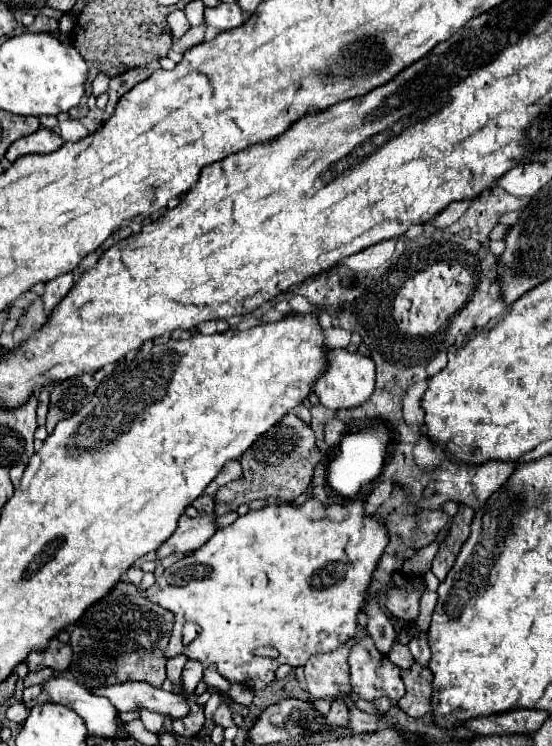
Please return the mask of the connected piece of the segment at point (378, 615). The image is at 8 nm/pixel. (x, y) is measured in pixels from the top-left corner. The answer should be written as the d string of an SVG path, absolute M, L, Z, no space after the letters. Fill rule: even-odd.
M366 596L362 612L368 618L368 626L366 628L368 628L368 634L372 636L374 644L376 644L376 648L380 650L380 654L388 654L392 644L394 644L394 638L396 638L396 630L394 630L392 622L380 610L378 602L374 598L370 598L370 596Z

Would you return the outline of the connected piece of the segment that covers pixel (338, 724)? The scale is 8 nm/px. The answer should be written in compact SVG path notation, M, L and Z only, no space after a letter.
M336 700L326 716L326 724L330 728L344 728L348 724L348 708L340 700Z

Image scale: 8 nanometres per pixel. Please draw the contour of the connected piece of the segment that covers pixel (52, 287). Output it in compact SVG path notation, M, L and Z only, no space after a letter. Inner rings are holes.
M64 274L64 276L56 276L52 280L48 280L46 284L46 292L42 296L44 300L44 310L46 314L50 314L54 310L54 306L58 304L58 300L70 292L70 288L74 286L74 274Z

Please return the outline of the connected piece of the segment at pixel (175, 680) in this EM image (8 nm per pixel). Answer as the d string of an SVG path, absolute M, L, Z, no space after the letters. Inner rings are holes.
M178 655L166 663L166 674L167 678L172 682L172 684L176 687L173 687L172 692L177 694L179 690L179 682L182 674L182 670L184 668L184 664L186 664L188 658L184 655Z

